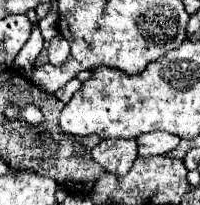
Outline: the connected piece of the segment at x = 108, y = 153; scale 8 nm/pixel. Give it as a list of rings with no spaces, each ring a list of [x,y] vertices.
[[[103,140],[99,146],[91,150],[93,160],[101,164],[111,174],[125,174],[133,166],[137,158],[137,142],[135,140]]]

